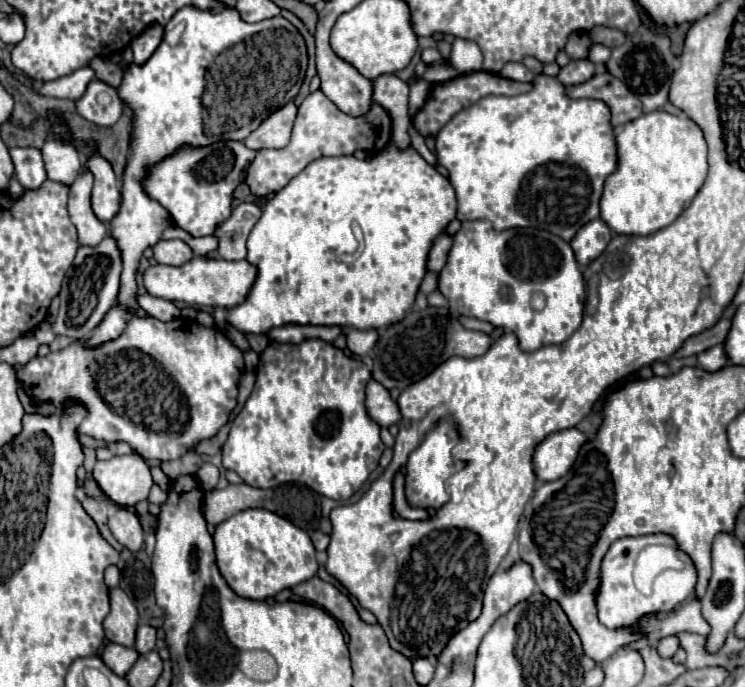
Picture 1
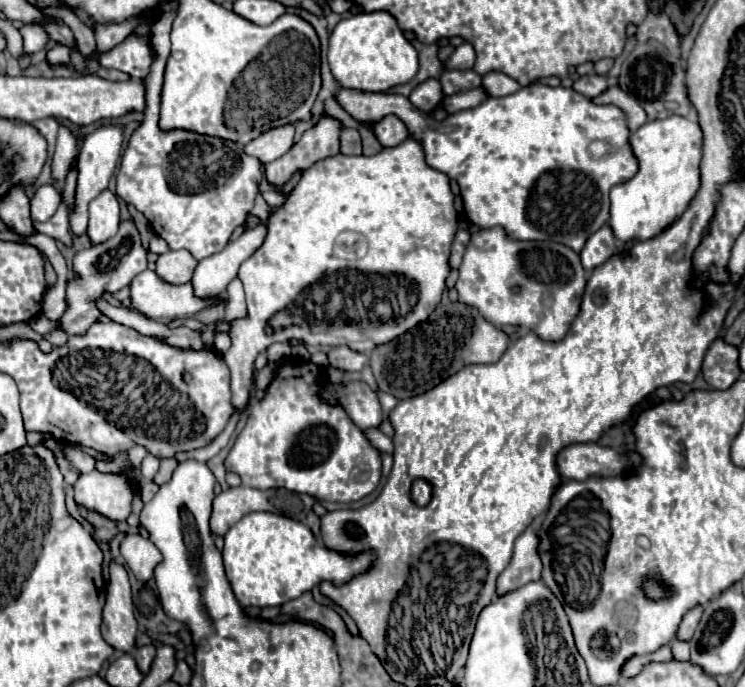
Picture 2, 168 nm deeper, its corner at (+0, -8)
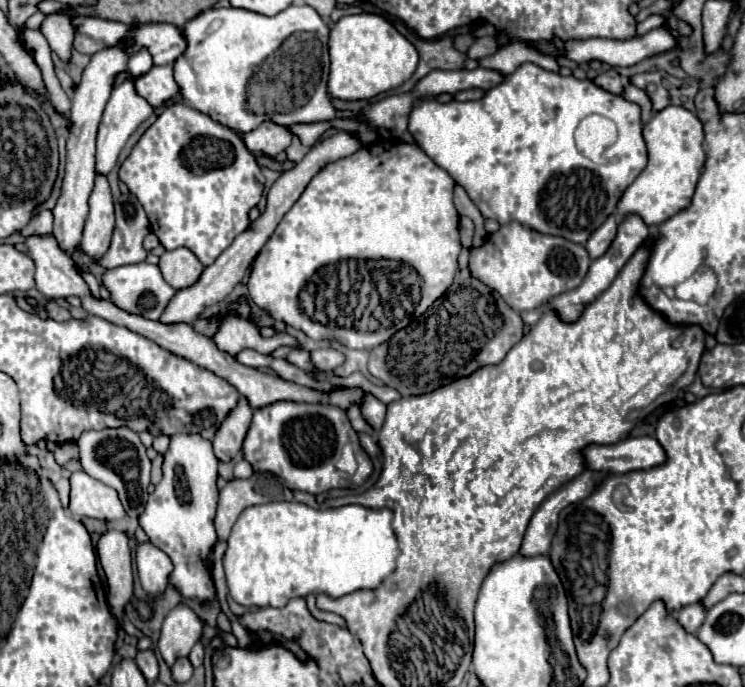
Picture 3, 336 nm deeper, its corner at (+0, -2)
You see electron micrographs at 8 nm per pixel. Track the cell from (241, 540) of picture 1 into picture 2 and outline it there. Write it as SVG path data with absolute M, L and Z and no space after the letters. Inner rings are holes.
M249 513L225 535L223 563L237 601L243 607L273 607L313 589L321 581L347 583L353 575L369 569L373 553L353 557L337 555L321 545L309 527L275 513Z

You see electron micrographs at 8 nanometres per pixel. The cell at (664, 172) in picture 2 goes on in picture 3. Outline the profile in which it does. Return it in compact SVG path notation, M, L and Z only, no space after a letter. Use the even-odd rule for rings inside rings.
M671 105L653 115L653 119L643 127L643 137L649 151L649 163L629 185L629 189L625 189L621 201L617 203L617 215L625 217L629 213L637 213L647 225L659 225L691 203L705 167L703 125L695 113L685 107Z

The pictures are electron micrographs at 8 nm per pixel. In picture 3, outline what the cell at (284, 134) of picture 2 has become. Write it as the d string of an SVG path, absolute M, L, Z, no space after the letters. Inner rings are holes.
M263 121L255 131L249 131L245 135L245 145L253 153L265 153L269 157L275 157L277 153L285 151L291 143L293 135L287 127L275 125L271 121Z

